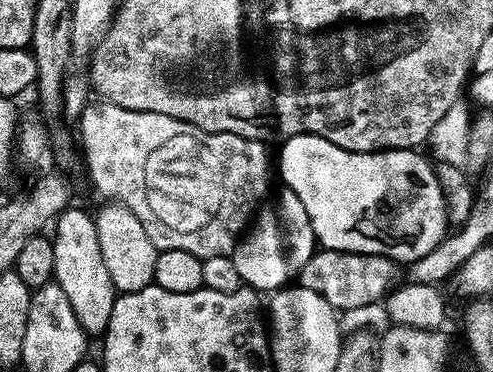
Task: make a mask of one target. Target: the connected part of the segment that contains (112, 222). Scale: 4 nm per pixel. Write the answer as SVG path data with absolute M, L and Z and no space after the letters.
M109 201L101 206L105 207L95 211L99 250L103 253L103 262L107 264L107 274L111 277L113 287L119 293L124 293L154 286L158 249L151 237L147 237L143 221L139 221L139 217L135 217L135 213L131 213L131 209L122 203Z

